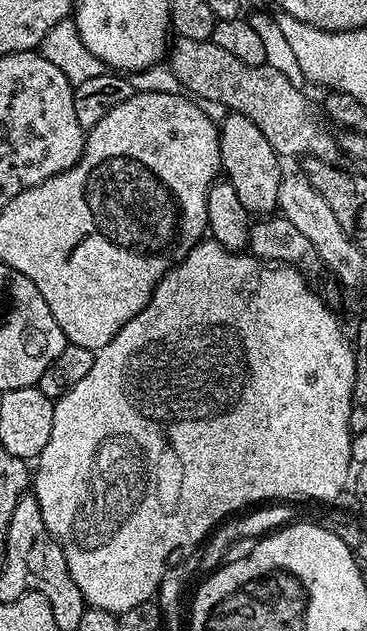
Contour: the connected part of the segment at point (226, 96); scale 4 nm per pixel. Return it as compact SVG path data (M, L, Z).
M178 38L169 48L169 66L173 74L177 74L180 89L200 101L221 102L224 109L240 112L249 118L249 122L253 122L253 126L257 126L257 130L269 138L269 146L273 146L279 157L316 156L319 160L338 161L341 156L339 141L334 135L331 137L324 113L316 105L315 109L307 101L306 94L273 64L268 62L261 66L249 66L249 62L233 58L233 54L221 50L221 46L212 40Z

